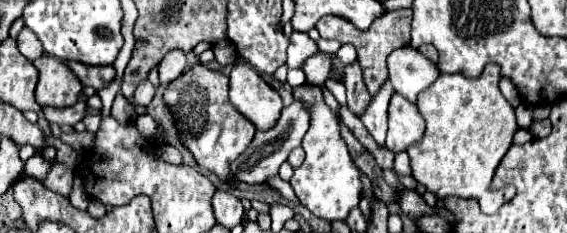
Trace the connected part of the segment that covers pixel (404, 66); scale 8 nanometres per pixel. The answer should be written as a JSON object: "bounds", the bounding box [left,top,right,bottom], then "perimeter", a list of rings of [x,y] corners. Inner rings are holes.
{"bounds":[387,48,439,102],"perimeter":[[[399,48],[391,52],[387,68],[395,92],[411,102],[417,102],[417,94],[423,92],[423,88],[429,88],[439,76],[439,68],[415,48]]]}

